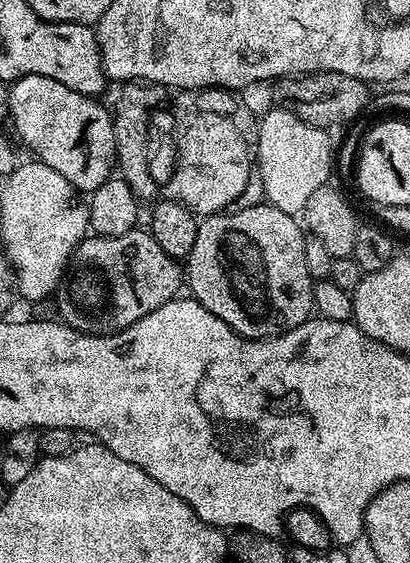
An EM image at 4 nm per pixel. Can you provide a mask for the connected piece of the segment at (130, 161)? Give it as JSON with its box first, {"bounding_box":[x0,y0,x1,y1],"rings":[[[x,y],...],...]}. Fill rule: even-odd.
{"bounding_box":[113,81,164,203],"rings":[[[128,81],[122,86],[119,98],[113,104],[113,135],[115,136],[115,159],[118,176],[138,197],[140,202],[151,203],[156,200],[155,177],[151,174],[151,161],[147,158],[147,132],[151,129],[151,109],[163,101],[164,86],[145,81]]]}

